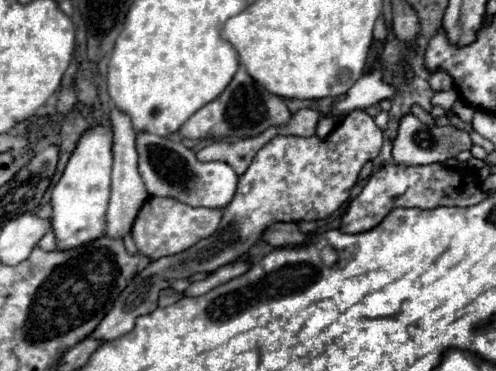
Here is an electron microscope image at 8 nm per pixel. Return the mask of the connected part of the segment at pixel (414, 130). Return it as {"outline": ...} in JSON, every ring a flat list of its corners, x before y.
{"outline":[[408,114,400,122,392,156,394,156,394,162,402,164,402,166,424,166,424,164,434,164,434,162,446,162,450,158,456,158,458,152,470,150,470,148,472,148,472,140,470,140,468,132,454,128,454,126,428,128,416,116]]}

